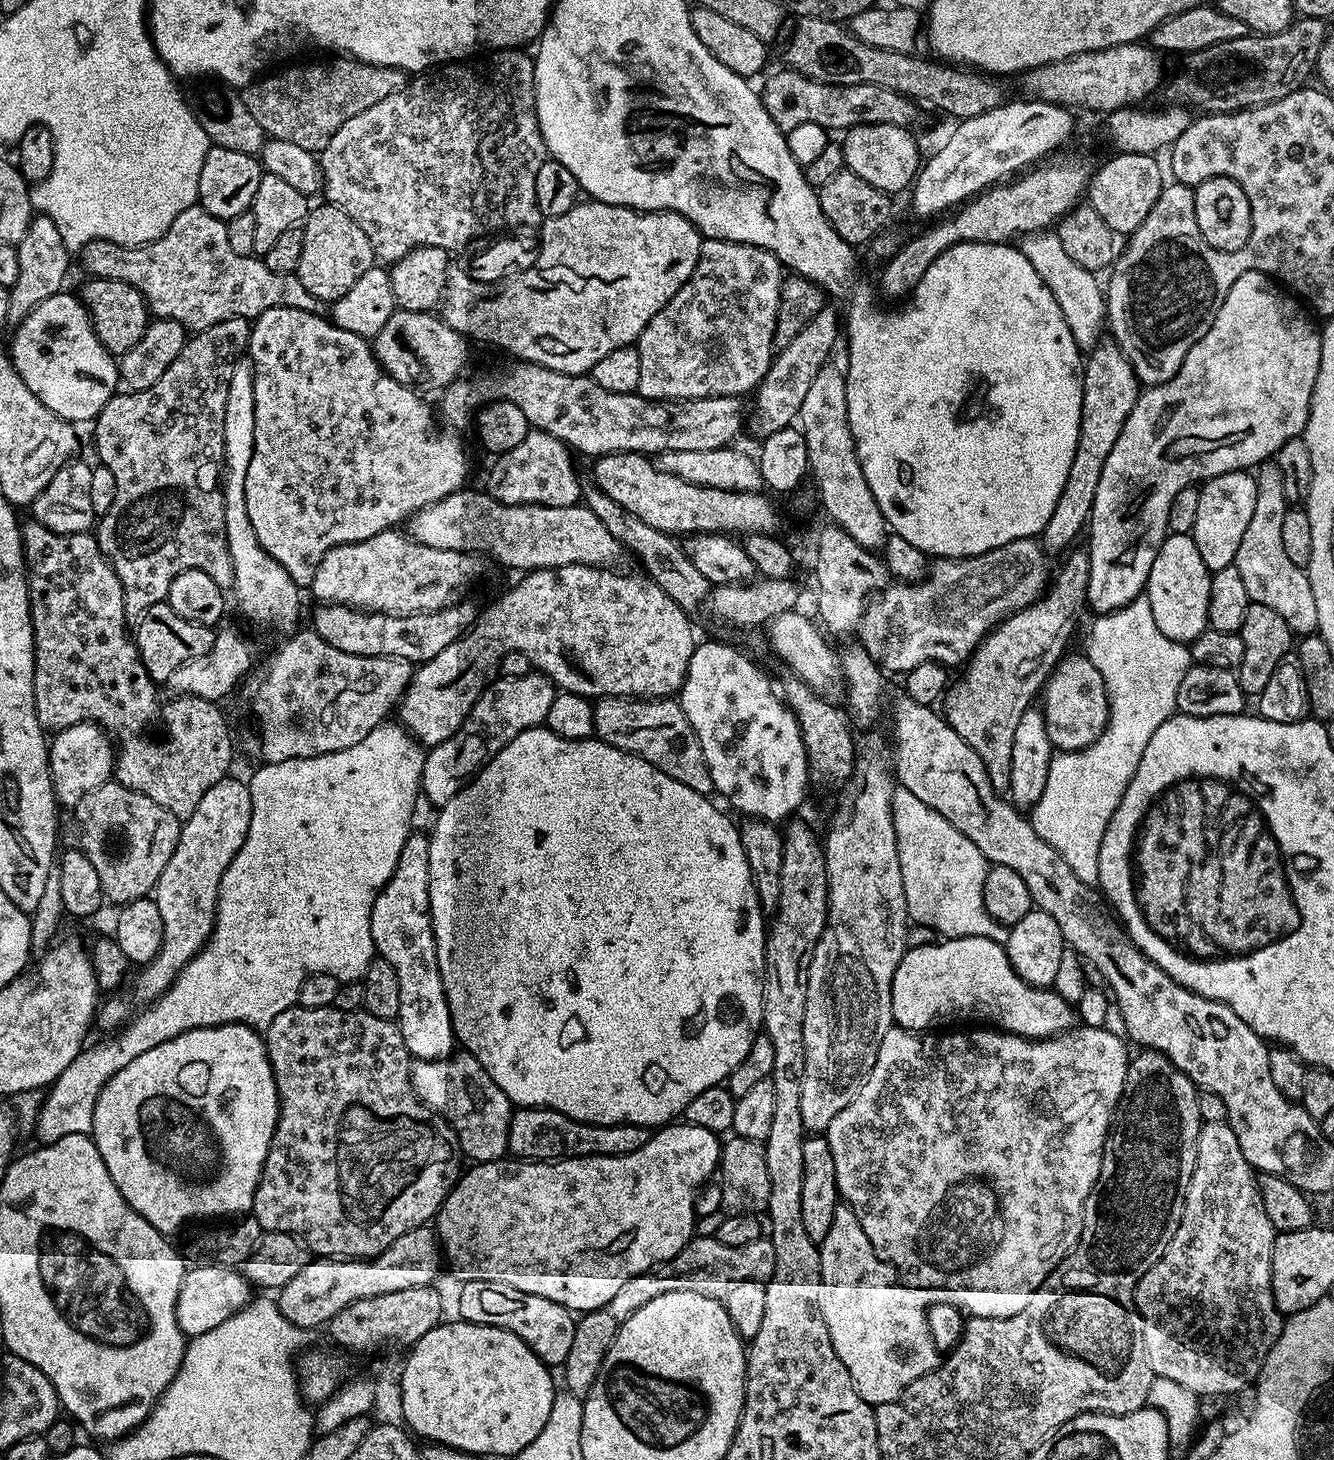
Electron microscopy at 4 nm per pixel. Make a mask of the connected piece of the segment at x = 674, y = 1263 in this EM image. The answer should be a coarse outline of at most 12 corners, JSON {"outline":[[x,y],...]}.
{"outline":[[771,1239],[726,1246],[689,1240],[665,1264],[630,1278],[610,1298],[619,1322],[658,1294],[722,1298],[743,1280],[767,1282]]}

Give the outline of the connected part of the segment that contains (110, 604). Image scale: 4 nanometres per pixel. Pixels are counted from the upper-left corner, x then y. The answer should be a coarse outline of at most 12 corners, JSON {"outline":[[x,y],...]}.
{"outline":[[20,529],[41,728],[95,722],[182,822],[229,775],[219,703],[163,704],[91,531]]}

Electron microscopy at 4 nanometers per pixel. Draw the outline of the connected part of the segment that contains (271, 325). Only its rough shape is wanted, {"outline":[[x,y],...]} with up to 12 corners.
{"outline":[[251,321],[262,550],[326,550],[461,491],[463,442],[365,337]]}

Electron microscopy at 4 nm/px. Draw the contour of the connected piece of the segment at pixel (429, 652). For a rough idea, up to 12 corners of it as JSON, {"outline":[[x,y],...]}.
{"outline":[[465,598],[387,616],[319,605],[311,631],[334,650],[427,664],[476,623]]}

